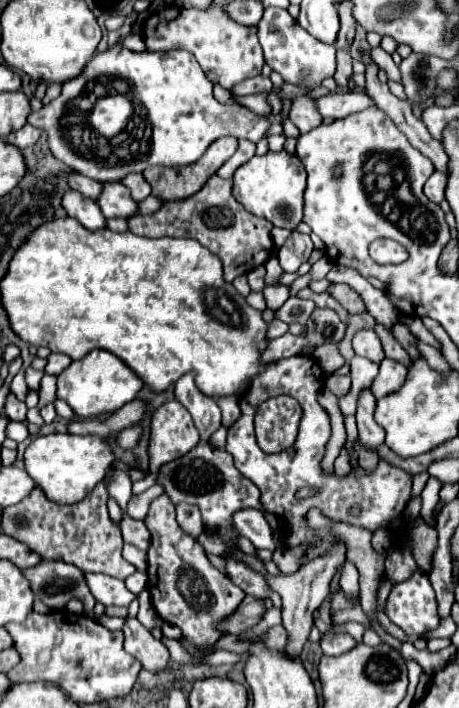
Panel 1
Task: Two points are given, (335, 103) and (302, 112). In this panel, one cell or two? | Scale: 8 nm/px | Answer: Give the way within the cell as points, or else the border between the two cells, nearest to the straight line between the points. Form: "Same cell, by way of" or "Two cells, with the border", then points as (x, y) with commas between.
Two cells, with the border (316, 101), (315, 109), (318, 111), (318, 114), (325, 121)

